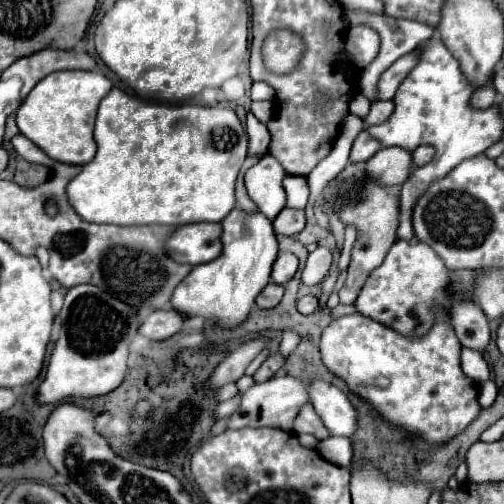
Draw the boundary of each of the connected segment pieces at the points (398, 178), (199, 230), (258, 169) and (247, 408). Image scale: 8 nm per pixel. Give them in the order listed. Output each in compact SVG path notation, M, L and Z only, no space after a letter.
M383 147L367 161L367 175L387 187L403 185L411 175L411 151L403 147Z
M191 223L179 227L167 239L167 251L179 263L209 263L221 257L223 253L221 233L221 223Z
M269 153L259 163L255 163L243 177L249 199L271 221L285 207L285 189L281 185L283 177L285 169Z
M273 377L265 383L253 385L247 389L241 397L239 409L229 415L227 429L243 429L243 427L277 427L277 429L289 429L295 421L295 413L299 411L299 405L307 403L307 391L303 389L305 381L293 379L293 377Z

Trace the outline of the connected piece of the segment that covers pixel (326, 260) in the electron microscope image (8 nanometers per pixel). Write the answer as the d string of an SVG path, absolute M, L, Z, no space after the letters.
M317 247L309 259L307 265L301 273L301 283L303 285L317 285L327 277L327 271L331 267L331 253L325 247Z

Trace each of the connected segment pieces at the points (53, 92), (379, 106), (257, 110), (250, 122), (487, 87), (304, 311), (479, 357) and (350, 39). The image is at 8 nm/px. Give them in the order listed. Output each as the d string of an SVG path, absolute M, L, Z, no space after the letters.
M55 71L41 79L15 113L15 121L21 134L27 135L37 147L41 147L51 159L61 163L89 163L97 145L93 139L93 123L99 101L111 91L113 83L99 71Z
M375 101L375 103L371 103L369 113L363 117L363 125L365 127L379 125L389 117L391 111L393 111L393 101Z
M253 101L251 103L251 111L263 121L263 123L267 123L267 121L271 121L273 117L275 117L275 105L273 105L273 101Z
M247 113L247 135L249 135L249 155L267 153L271 135L253 113Z
M493 75L489 77L489 81L483 85L483 89L475 89L473 97L471 97L471 105L473 107L491 107L495 103L495 97L497 97L497 91L493 87Z
M307 295L307 297L301 297L299 301L297 301L297 311L301 313L301 315L311 315L311 313L315 313L315 309L317 309L317 297L311 297L311 295Z
M463 347L463 351L461 351L461 365L463 365L463 371L473 381L483 383L483 381L489 379L489 367L487 367L487 361L483 359L483 353Z
M357 25L347 31L347 55L353 65L365 69L375 57L380 48L380 37L367 25Z

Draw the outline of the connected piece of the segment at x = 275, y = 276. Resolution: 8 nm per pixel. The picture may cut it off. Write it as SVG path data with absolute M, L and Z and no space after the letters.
M281 253L281 255L277 257L277 261L273 263L271 281L273 281L273 283L277 283L277 285L287 283L287 281L295 275L297 265L299 265L297 257L291 257L291 253Z

